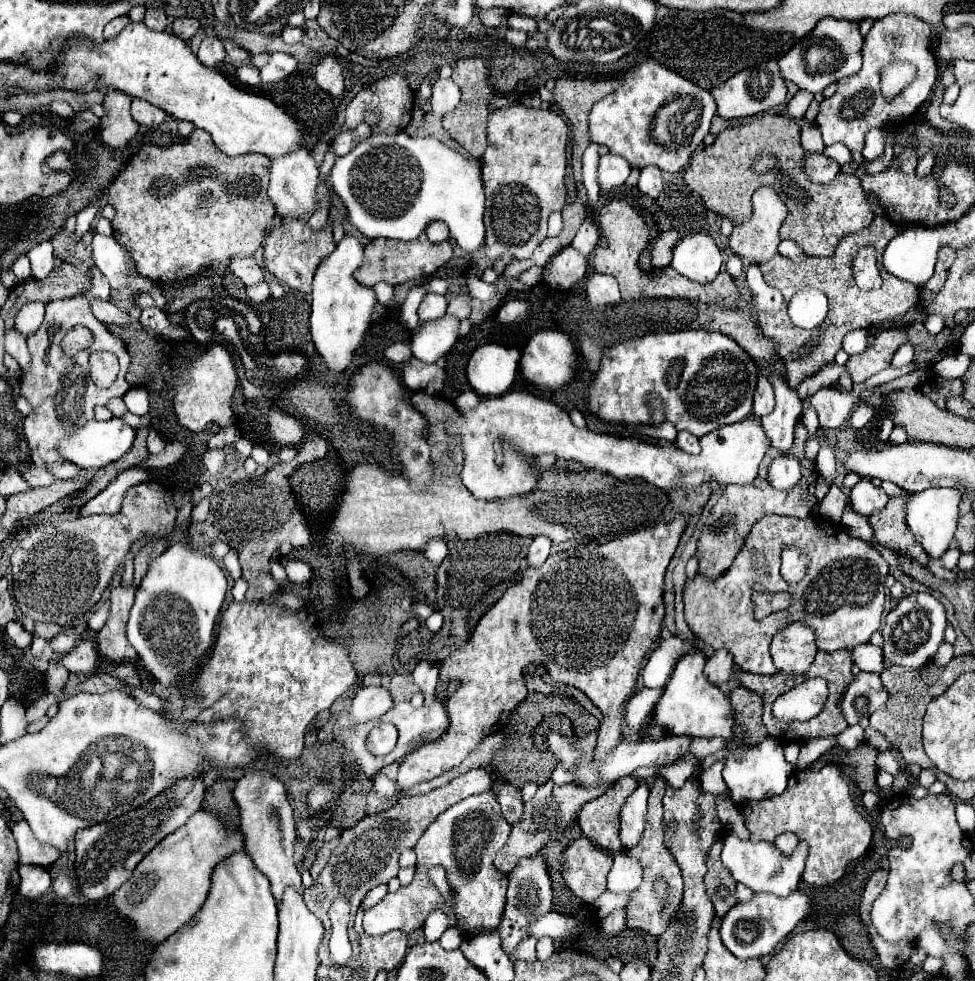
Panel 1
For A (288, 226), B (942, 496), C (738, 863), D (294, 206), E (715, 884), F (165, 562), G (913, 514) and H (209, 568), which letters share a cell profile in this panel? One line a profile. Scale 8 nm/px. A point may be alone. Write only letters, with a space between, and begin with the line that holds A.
A
B G
C
D
E
F H

